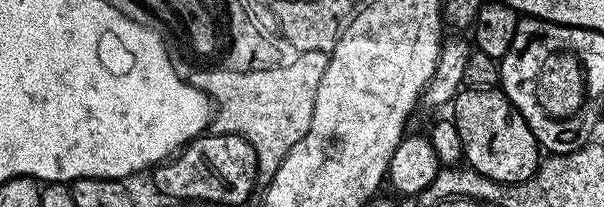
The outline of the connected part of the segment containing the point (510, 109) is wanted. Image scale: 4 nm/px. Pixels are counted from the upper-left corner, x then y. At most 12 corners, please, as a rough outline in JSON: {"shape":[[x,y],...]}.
{"shape":[[464,87],[463,160],[498,184],[539,169],[539,142],[498,87]]}

